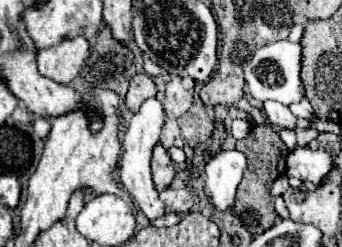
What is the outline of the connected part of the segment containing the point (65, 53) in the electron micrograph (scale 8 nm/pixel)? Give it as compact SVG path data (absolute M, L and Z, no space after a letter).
M86 38L62 40L58 46L38 52L38 72L54 82L68 84L78 76L88 56L90 46Z

